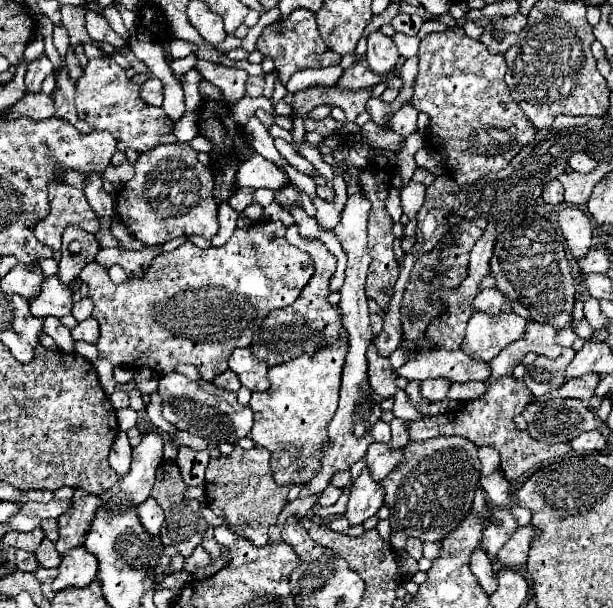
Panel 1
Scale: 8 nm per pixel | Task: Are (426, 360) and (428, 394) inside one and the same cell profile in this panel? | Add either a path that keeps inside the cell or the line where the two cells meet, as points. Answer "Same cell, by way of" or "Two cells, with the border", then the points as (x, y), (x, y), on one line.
Two cells, with the border (420, 382), (428, 379), (439, 378), (451, 382)

